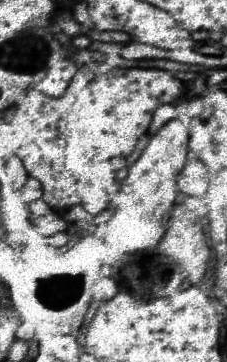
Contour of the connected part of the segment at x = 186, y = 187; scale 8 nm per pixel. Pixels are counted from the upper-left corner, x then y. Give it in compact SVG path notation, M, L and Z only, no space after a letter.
M192 157L182 173L178 175L178 189L184 193L184 195L192 195L192 197L200 197L206 193L208 189L208 183L210 183L210 173L206 169L206 165L202 161L198 161L196 157Z

